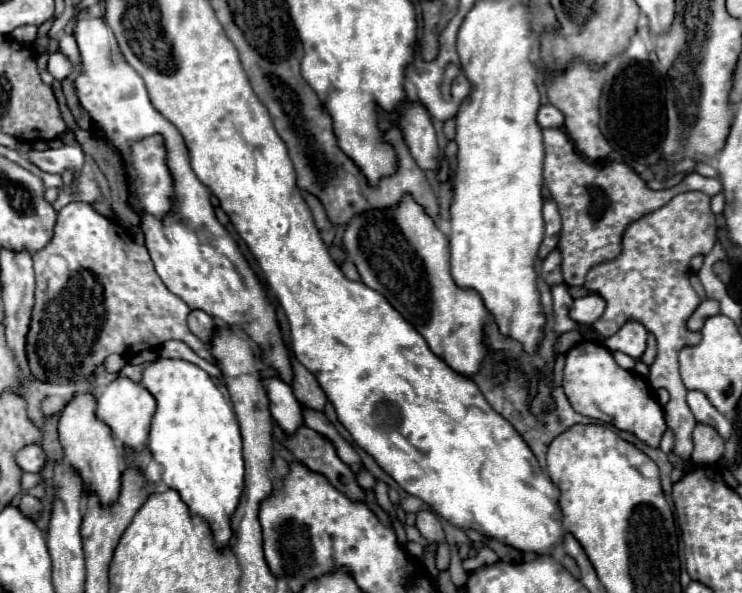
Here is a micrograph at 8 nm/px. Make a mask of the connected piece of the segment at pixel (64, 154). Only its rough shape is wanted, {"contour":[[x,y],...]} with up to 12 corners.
{"contour":[[78,146],[36,150],[26,156],[32,164],[52,174],[72,168],[78,176],[84,152]]}

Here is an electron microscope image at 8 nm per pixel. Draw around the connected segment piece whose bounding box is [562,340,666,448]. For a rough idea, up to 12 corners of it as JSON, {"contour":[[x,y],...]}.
{"contour":[[608,348],[566,352],[562,388],[578,414],[658,448],[650,384]]}

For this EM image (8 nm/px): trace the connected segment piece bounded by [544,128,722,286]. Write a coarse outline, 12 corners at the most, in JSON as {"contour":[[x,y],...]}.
{"contour":[[544,130],[568,286],[622,254],[634,220],[680,192],[716,196],[698,172],[652,190],[626,164],[586,162]]}

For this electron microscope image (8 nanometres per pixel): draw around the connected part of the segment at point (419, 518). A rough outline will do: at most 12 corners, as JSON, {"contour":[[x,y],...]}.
{"contour":[[432,510],[416,514],[416,528],[428,542],[444,542],[444,530]]}

